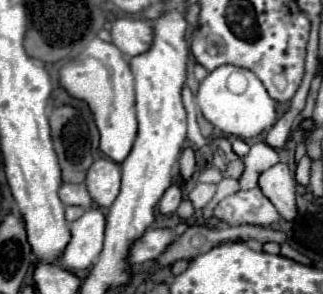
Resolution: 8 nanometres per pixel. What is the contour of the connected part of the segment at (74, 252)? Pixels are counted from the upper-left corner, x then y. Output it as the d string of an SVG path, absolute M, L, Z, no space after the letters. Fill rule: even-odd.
M100 208L86 210L70 224L70 242L62 250L58 262L68 270L86 270L102 252L106 218Z

